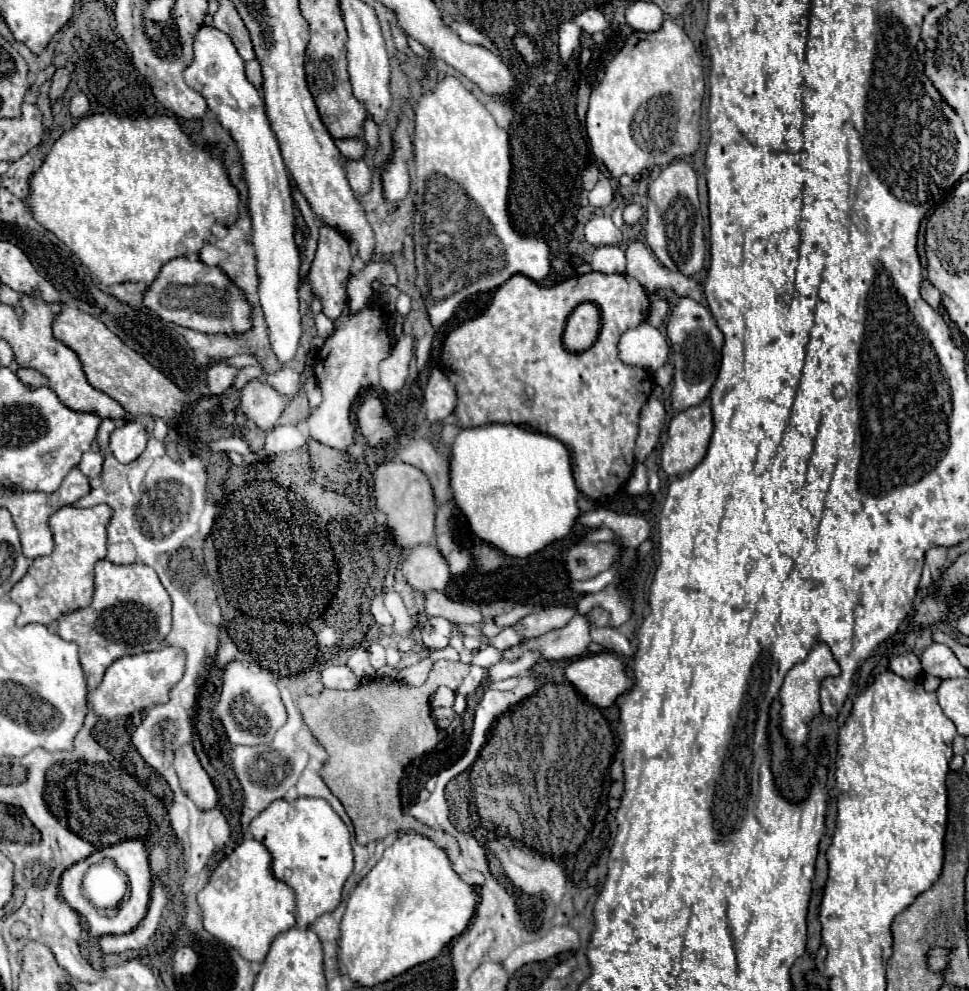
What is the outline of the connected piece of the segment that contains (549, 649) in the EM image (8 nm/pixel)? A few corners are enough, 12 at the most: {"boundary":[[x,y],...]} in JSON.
{"boundary":[[581,612],[559,630],[505,652],[517,660],[537,648],[547,660],[585,656],[591,644]]}

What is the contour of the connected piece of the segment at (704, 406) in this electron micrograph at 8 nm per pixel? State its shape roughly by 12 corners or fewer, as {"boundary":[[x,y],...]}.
{"boundary":[[709,398],[677,412],[661,450],[669,476],[705,458],[713,414]]}

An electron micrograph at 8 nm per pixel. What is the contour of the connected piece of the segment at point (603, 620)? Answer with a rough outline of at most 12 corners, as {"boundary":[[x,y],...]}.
{"boundary":[[593,608],[589,620],[595,626],[609,624],[609,612]]}

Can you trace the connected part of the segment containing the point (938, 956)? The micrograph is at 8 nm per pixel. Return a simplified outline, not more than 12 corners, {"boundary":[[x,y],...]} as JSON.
{"boundary":[[945,950],[929,952],[929,966],[935,972],[941,972],[947,966]]}

